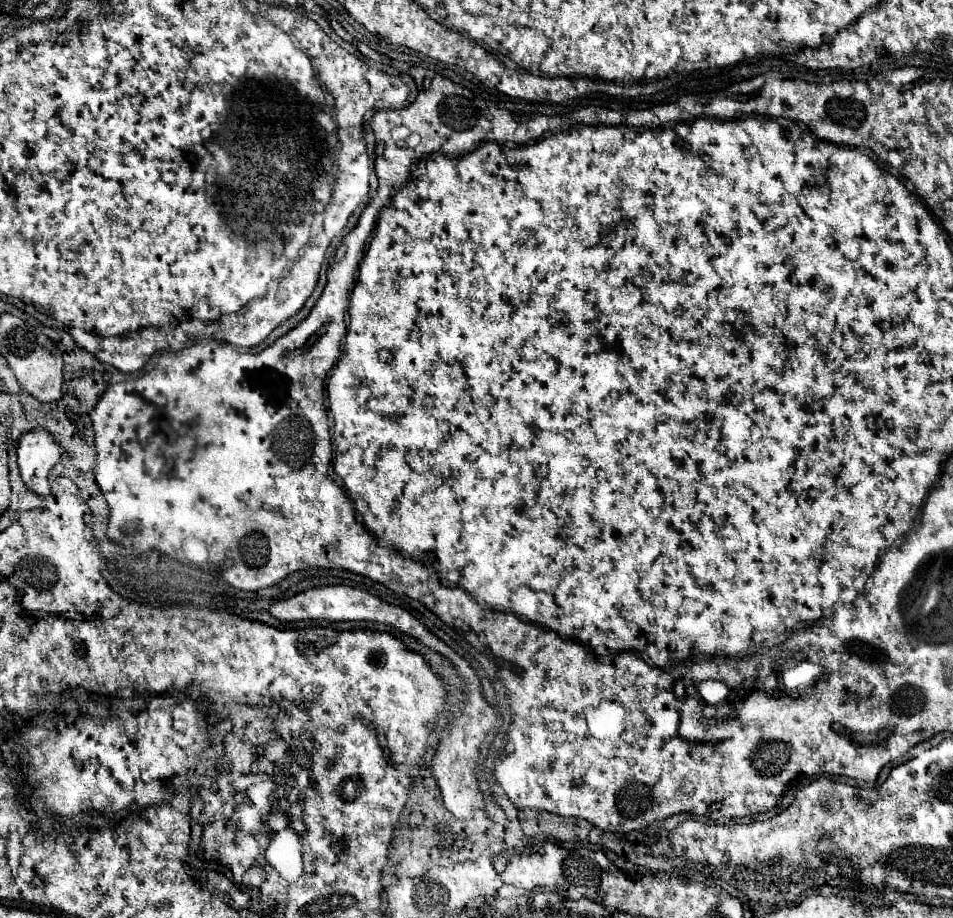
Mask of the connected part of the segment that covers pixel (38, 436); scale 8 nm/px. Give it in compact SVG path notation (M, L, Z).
M46 428L24 432L18 440L18 466L24 484L42 496L50 494L48 472L60 460L62 446Z

